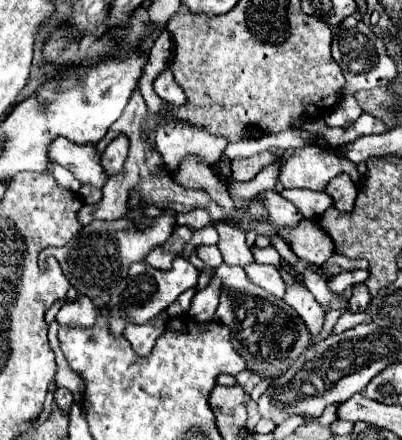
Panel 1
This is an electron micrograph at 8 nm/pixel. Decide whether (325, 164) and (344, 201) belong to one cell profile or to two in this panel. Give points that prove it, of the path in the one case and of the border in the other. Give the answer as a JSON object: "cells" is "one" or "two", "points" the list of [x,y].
{"cells":"two","points":[[326,191],[328,182],[334,176],[343,173],[351,176],[356,186],[359,187]]}

